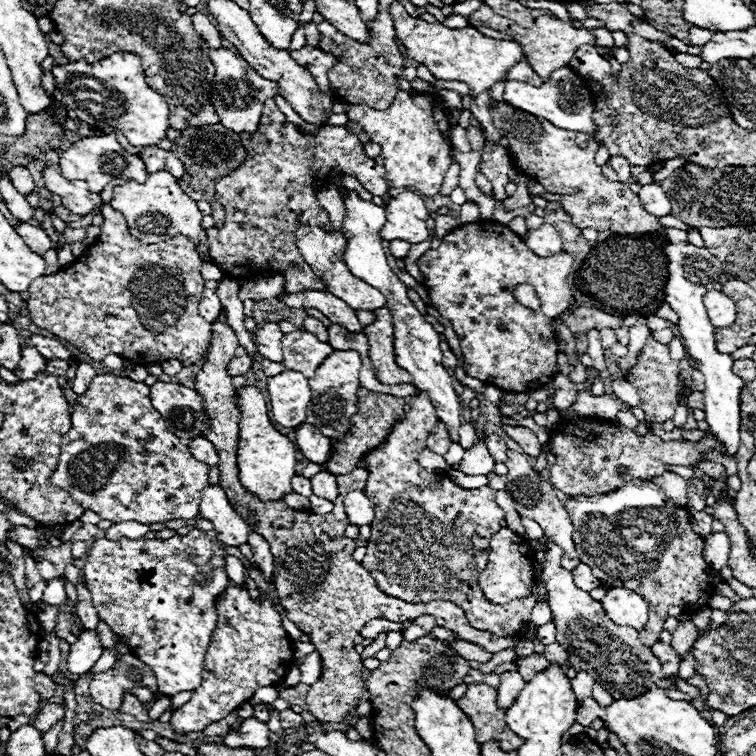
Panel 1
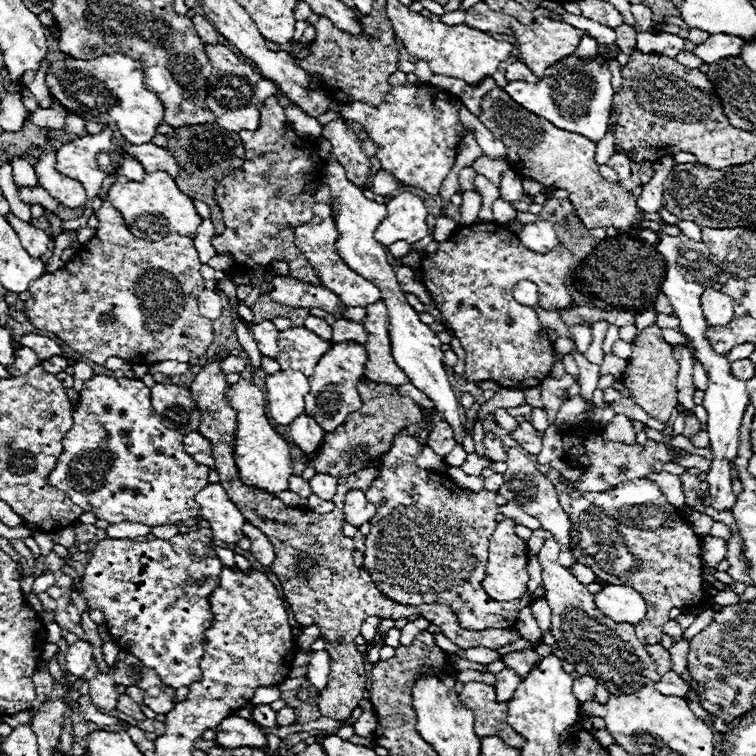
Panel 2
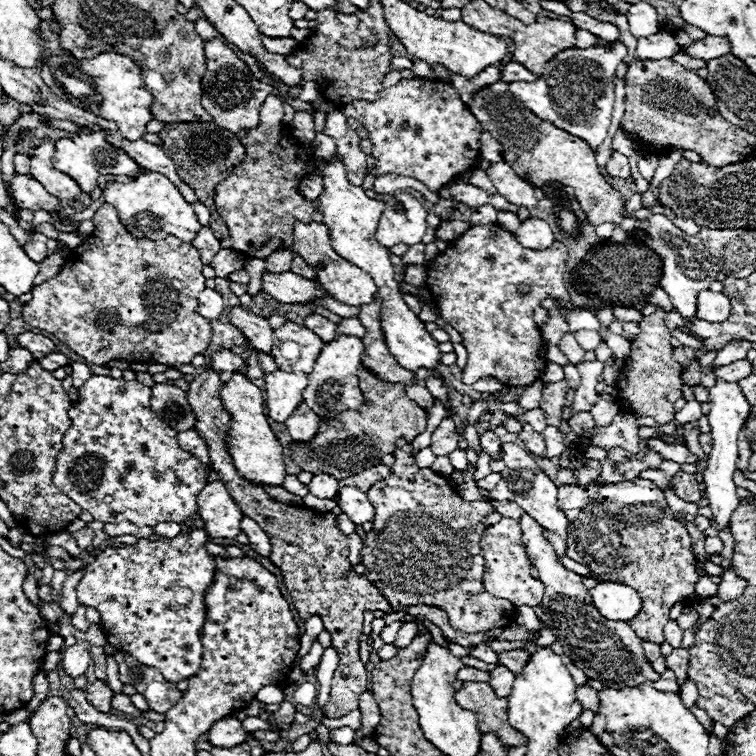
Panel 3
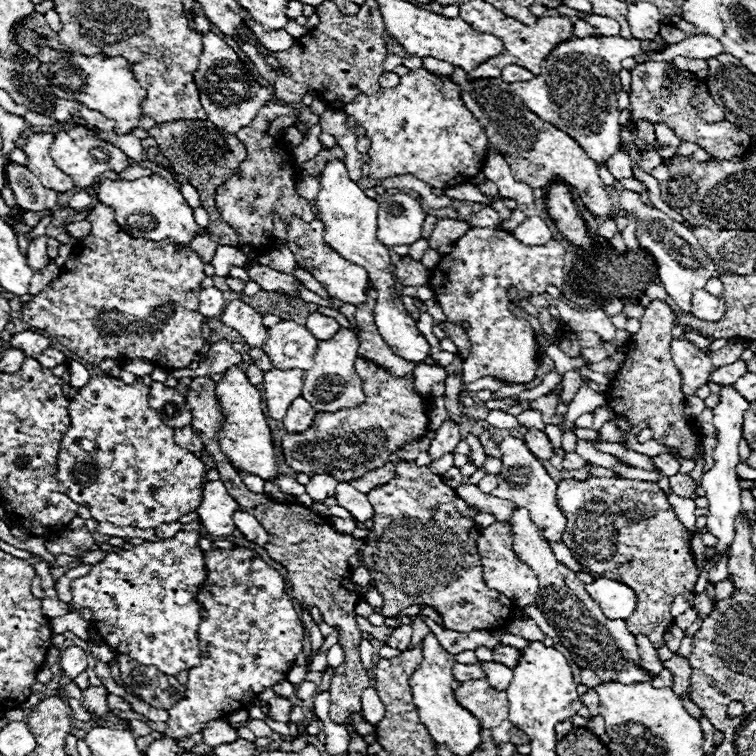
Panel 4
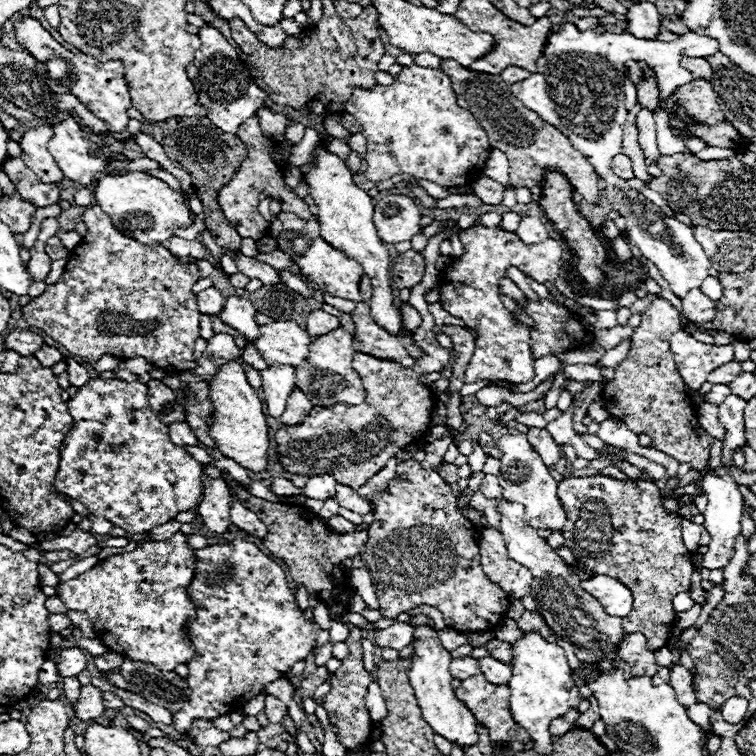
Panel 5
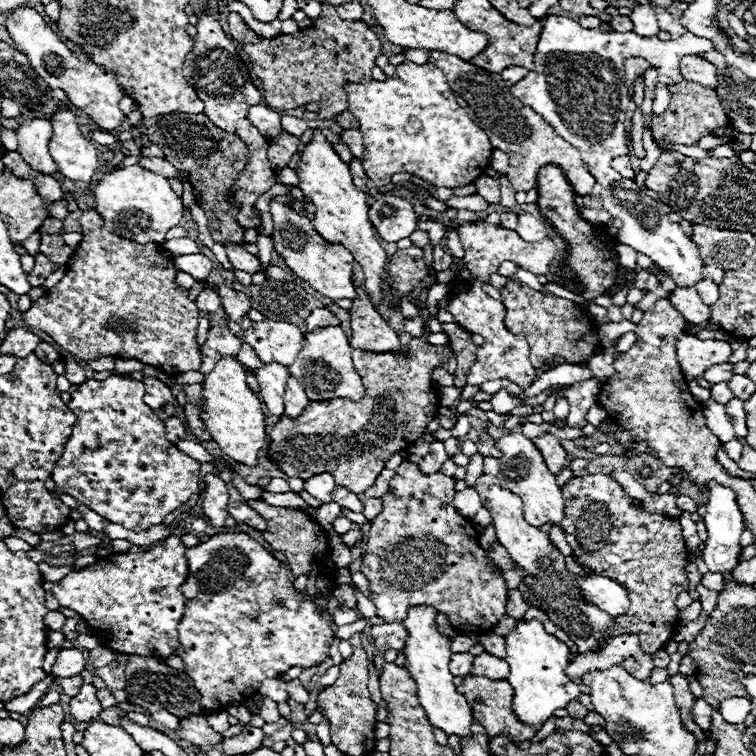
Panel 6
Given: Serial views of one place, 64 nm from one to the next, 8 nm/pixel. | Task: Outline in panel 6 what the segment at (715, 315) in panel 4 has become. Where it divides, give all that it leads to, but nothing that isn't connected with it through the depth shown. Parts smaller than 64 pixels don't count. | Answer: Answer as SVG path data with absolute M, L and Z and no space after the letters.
M674 288L668 296L668 300L678 308L678 312L684 316L684 320L692 324L702 324L710 320L710 306L706 306L694 288Z

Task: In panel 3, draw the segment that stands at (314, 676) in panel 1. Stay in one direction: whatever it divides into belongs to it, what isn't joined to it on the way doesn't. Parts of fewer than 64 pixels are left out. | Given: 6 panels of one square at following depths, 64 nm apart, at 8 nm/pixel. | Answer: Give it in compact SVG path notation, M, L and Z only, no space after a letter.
M326 648L322 658L320 658L320 664L318 664L318 670L316 670L316 678L318 678L318 708L322 710L322 716L324 716L324 706L328 702L328 696L330 696L330 680L332 680L332 674L336 672L338 668L338 652L336 648Z

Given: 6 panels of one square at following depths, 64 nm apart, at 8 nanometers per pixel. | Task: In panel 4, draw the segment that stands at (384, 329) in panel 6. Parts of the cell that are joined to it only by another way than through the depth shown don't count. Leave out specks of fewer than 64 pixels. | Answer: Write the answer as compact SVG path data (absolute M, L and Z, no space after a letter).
M360 304L356 308L354 318L358 324L356 336L360 338L360 356L362 358L368 358L368 360L380 364L382 368L386 368L394 376L408 376L414 372L416 366L412 362L404 362L404 358L396 356L392 352L392 348L384 342L384 338L380 336L378 328L374 324L372 308L368 304Z

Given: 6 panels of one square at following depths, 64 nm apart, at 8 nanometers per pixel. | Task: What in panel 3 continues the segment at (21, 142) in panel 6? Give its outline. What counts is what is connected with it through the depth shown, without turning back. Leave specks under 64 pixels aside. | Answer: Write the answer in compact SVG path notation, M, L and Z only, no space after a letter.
M48 138L40 146L32 148L30 156L30 172L32 176L56 198L66 198L66 200L78 200L82 190L64 172L58 172L52 166L52 154L54 154L54 142Z

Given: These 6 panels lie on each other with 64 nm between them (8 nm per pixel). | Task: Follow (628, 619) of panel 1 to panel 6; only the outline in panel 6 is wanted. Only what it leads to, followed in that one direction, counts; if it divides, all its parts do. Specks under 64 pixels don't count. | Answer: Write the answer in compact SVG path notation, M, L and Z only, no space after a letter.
M600 574L576 576L576 582L578 588L584 592L584 598L610 616L620 616L628 610L628 594L618 582Z

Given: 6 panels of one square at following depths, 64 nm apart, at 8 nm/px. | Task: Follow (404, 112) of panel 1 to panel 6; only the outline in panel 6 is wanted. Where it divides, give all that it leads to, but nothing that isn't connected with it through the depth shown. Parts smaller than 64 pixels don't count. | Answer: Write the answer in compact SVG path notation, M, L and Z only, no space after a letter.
M410 60L396 66L396 74L388 80L370 80L368 84L348 84L348 110L358 120L358 130L364 138L362 164L370 180L384 180L398 172L408 172L426 180L436 188L460 188L480 178L490 164L492 144L488 134L472 122L472 118L456 104L456 96L448 86L442 70Z

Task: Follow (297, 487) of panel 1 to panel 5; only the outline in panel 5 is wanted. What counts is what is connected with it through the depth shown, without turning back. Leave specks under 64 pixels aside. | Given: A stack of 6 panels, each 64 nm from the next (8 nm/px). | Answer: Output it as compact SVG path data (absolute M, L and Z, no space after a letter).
M274 478L274 480L272 480L270 490L272 490L272 492L276 492L276 494L280 494L280 496L296 496L296 494L300 494L300 492L302 492L300 488L294 488L294 486L292 486L292 482L290 482L290 480L286 480L286 478Z

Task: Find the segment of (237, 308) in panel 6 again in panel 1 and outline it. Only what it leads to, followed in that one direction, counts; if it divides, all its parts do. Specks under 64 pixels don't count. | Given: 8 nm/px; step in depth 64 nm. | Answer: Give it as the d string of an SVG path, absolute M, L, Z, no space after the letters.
M264 324L262 328L256 330L256 344L258 344L258 354L262 358L268 358L272 362L280 362L284 358L282 354L282 332L278 328L278 324Z

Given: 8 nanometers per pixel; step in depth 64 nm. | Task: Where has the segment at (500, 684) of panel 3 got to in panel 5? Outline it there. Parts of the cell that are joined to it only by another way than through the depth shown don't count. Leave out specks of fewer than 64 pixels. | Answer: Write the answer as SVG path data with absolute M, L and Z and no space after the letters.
M484 656L478 660L480 664L480 672L486 676L488 682L492 684L508 684L510 676L512 676L512 668L510 664L504 664L492 656Z

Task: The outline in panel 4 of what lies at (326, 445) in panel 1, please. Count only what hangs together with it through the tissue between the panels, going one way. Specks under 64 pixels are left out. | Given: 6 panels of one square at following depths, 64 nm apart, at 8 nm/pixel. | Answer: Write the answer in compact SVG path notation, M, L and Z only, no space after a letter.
M298 396L298 400L292 402L292 408L288 408L288 416L284 416L284 426L288 432L304 432L312 426L314 414L314 408Z

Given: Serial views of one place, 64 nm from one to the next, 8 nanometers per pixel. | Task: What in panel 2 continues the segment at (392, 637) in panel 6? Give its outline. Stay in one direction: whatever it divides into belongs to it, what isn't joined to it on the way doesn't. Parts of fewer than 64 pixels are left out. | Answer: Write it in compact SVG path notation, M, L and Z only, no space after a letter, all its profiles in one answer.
M420 618L420 620L412 620L412 622L408 622L408 624L400 630L400 644L402 644L402 646L412 644L412 640L414 640L422 630L426 630L428 626L430 626L430 622L428 622L426 618Z

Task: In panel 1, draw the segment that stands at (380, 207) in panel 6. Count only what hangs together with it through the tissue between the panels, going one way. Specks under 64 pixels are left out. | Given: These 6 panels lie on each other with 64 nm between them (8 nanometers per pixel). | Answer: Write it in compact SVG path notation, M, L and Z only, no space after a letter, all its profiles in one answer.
M406 190L386 204L386 224L380 228L380 238L382 240L406 240L410 244L418 244L426 240L428 228L426 228L426 218L428 218L428 208L424 200Z

